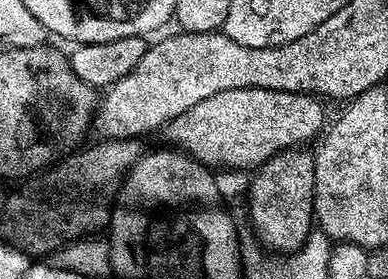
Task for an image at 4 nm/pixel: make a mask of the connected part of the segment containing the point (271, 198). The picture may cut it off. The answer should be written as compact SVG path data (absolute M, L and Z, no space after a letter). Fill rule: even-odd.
M307 150L281 151L251 176L246 192L248 215L257 231L259 242L272 253L291 253L299 249L306 237L314 230L312 194L316 191L314 181L315 158Z

